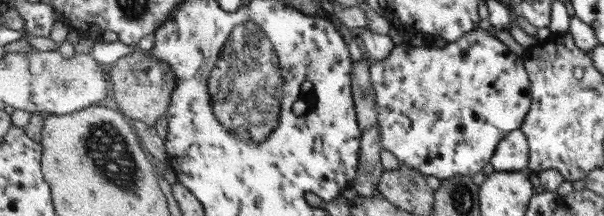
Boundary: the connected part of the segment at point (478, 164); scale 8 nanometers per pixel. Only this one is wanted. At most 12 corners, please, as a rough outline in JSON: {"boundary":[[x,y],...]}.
{"boundary":[[477,28],[371,61],[381,145],[472,177],[533,106]]}

